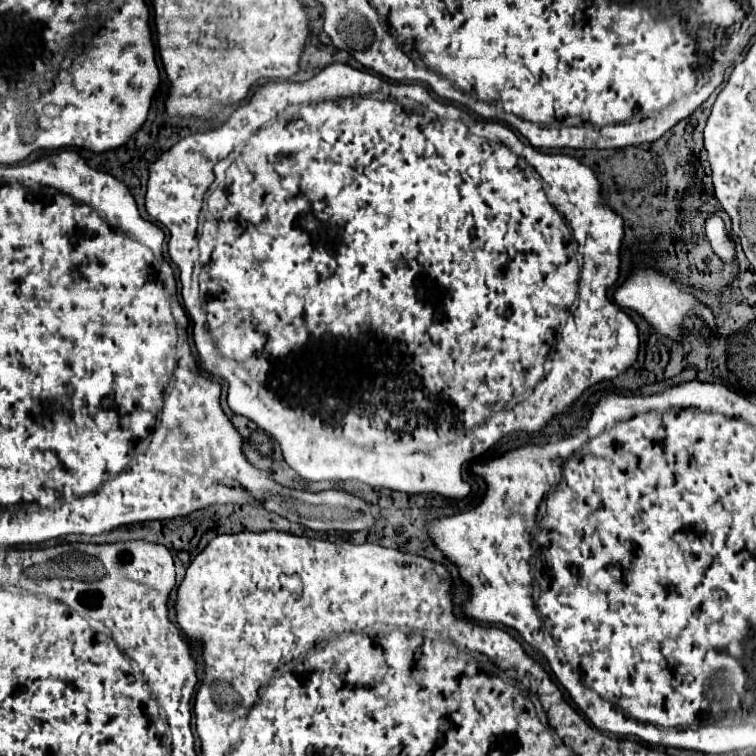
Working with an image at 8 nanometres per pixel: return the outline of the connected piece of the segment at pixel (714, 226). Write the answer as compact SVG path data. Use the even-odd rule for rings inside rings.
M711 215L711 217L707 219L705 233L707 233L707 239L709 239L711 247L713 247L713 253L719 255L723 263L733 263L733 261L737 261L735 241L731 239L729 231L725 229L725 223L723 223L721 217Z

